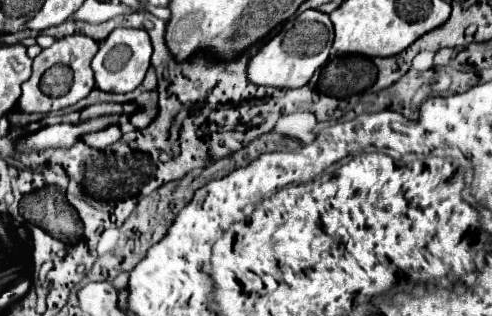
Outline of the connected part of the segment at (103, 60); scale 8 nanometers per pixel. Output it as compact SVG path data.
M114 29L102 43L92 59L92 69L94 69L94 79L96 87L106 91L106 93L128 93L134 91L148 67L150 67L150 55L152 55L152 45L148 39L148 33L144 29Z

